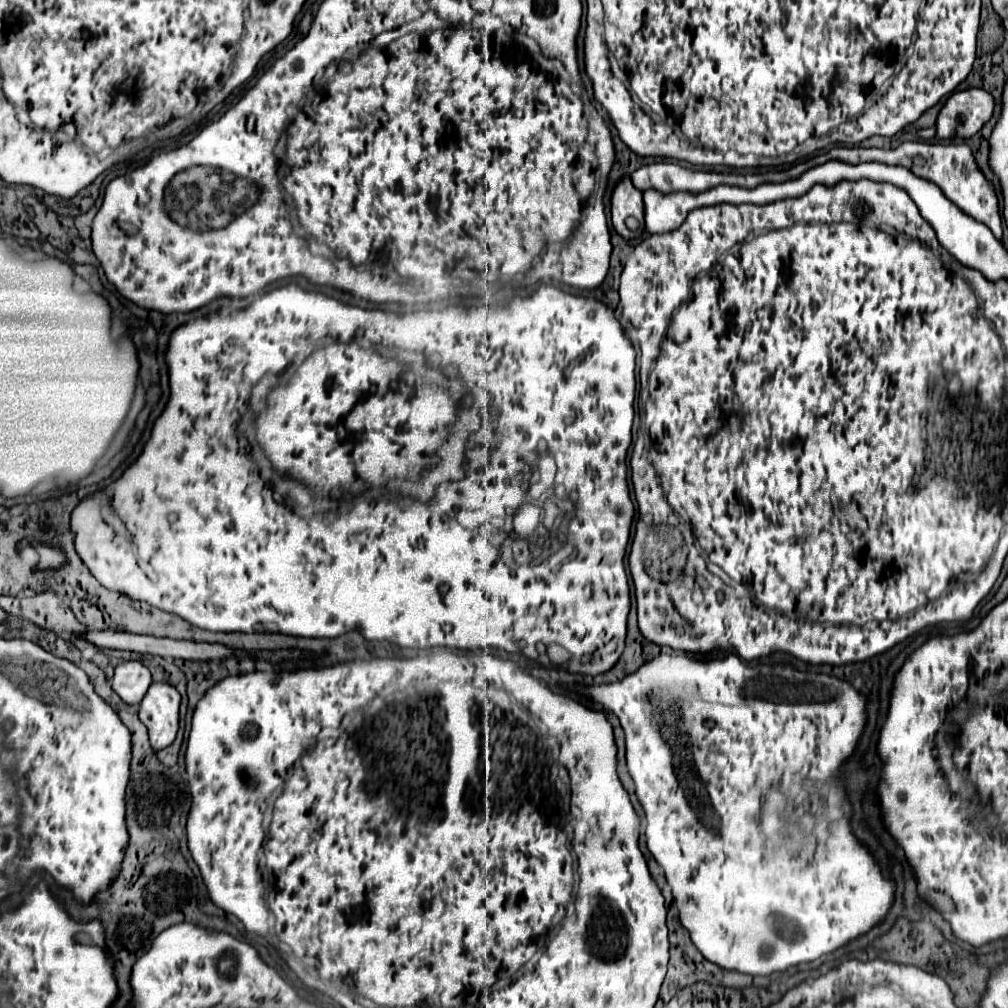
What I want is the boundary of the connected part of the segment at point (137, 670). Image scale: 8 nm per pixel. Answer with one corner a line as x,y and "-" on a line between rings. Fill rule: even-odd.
124,661
114,669
112,689
124,703
140,703
150,685
150,671
140,661

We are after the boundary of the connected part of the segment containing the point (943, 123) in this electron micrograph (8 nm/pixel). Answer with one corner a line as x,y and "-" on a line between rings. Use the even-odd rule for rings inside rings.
980,87
956,91
954,95
950,95
938,115
938,139
952,139
954,135
968,139
976,135
992,119
994,105
994,97

